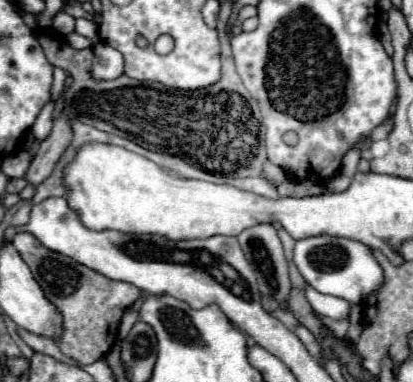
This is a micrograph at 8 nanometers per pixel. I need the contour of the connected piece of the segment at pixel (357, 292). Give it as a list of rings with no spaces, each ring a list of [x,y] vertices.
[[[311,236],[297,240],[293,260],[301,276],[321,294],[331,294],[345,298],[349,304],[361,304],[371,292],[377,292],[383,286],[383,268],[377,262],[373,250],[357,240],[341,236]]]

